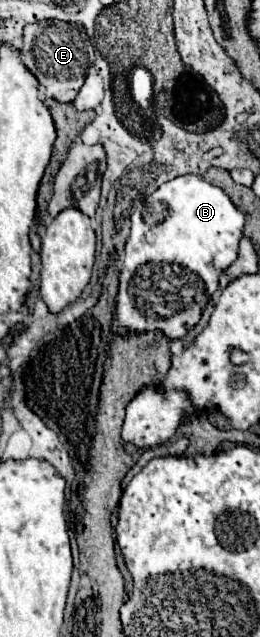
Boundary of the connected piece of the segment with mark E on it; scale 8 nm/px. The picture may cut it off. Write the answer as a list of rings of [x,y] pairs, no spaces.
[[[39,21],[23,29],[21,61],[37,77],[39,89],[47,99],[71,103],[85,81],[87,69],[93,63],[93,47],[85,31],[77,25],[63,21]]]

